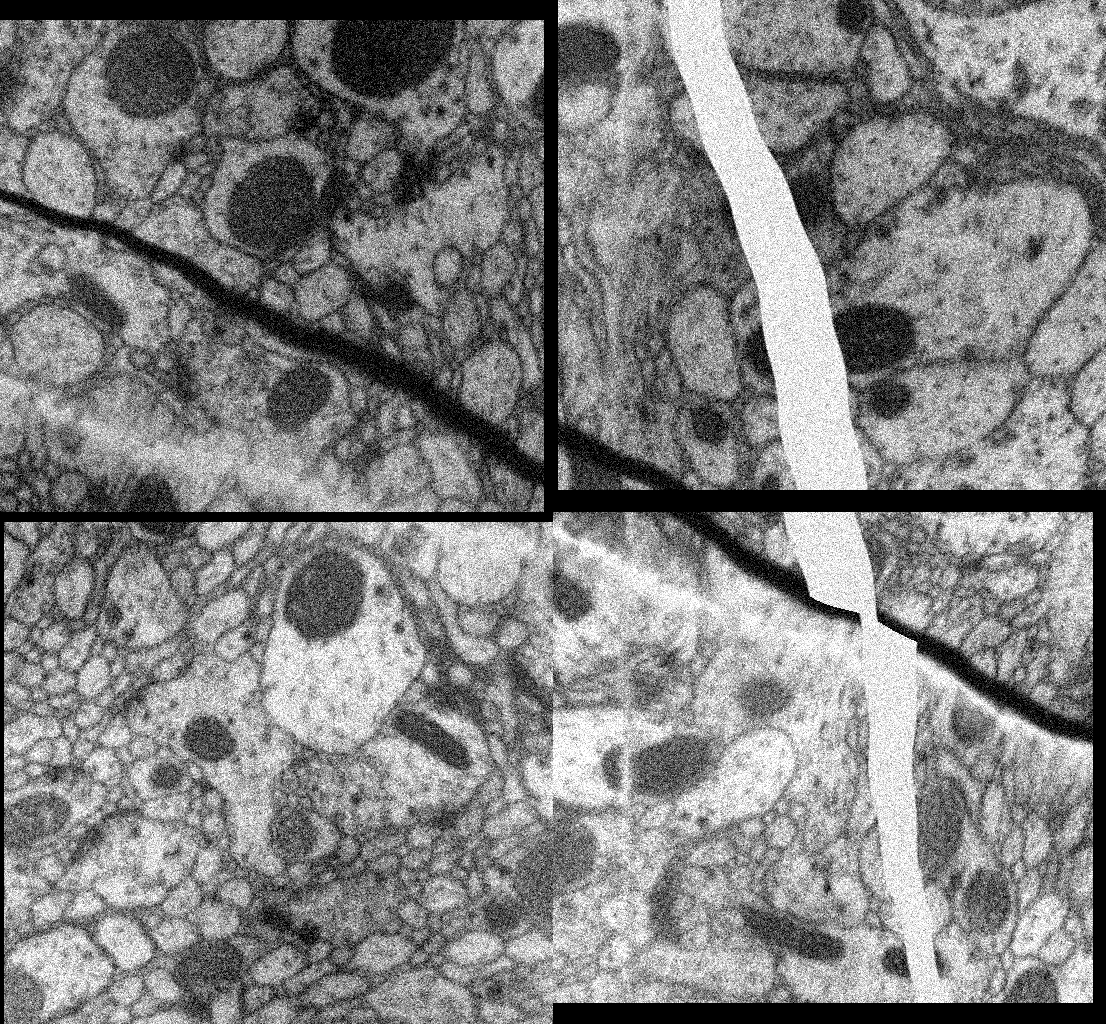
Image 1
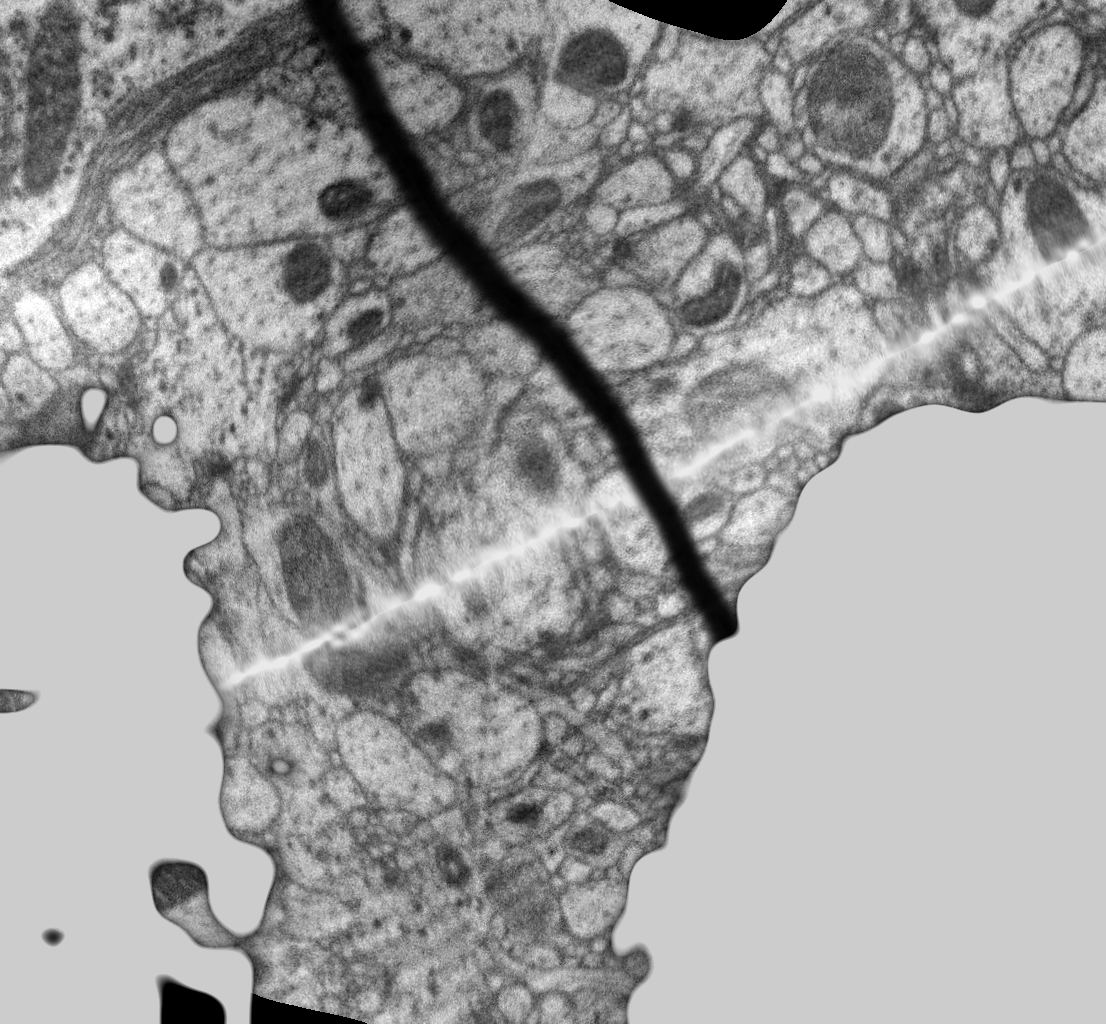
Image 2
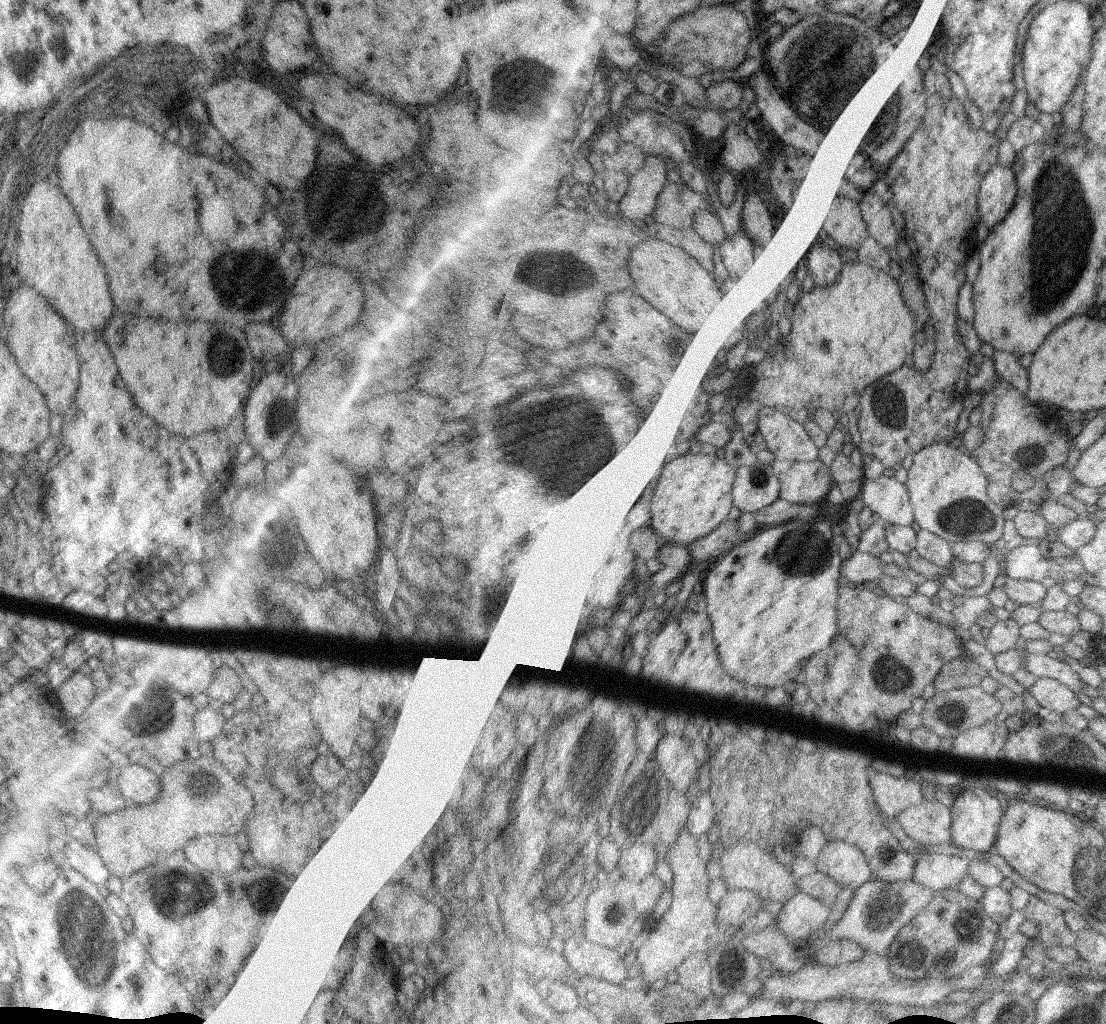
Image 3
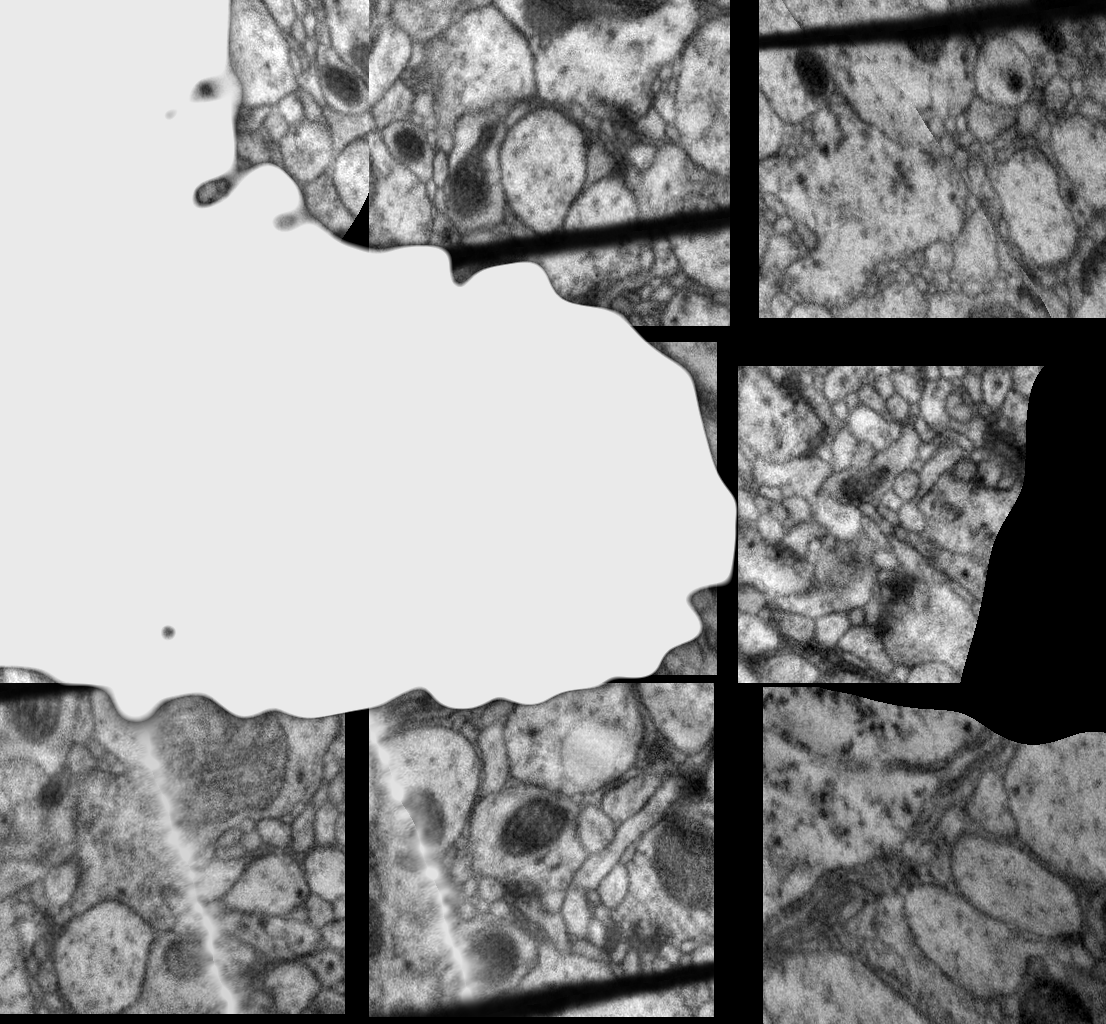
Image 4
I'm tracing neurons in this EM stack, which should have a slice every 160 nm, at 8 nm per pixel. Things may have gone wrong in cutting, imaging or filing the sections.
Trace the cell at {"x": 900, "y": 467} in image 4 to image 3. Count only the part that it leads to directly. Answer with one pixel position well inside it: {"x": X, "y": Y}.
{"x": 948, "y": 713}

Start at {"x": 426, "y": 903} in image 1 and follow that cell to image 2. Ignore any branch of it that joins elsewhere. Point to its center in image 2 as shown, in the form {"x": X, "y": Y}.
{"x": 619, "y": 816}

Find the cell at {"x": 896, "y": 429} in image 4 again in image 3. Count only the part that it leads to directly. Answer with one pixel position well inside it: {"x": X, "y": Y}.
{"x": 1042, "y": 666}

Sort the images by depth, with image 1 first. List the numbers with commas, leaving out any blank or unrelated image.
1, 3, 2, 4

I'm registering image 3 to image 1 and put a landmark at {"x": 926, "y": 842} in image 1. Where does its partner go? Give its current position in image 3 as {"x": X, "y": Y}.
{"x": 194, "y": 793}

